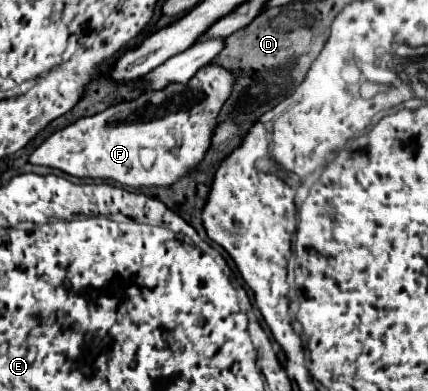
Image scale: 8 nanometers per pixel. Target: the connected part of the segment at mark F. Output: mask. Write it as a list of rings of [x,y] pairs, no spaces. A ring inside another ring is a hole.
[[[208,63],[188,83],[170,83],[168,91],[144,91],[136,99],[114,103],[96,115],[78,119],[50,135],[28,161],[60,169],[72,177],[104,179],[134,189],[172,187],[204,161],[212,145],[212,131],[218,127],[220,109],[232,87],[234,73],[218,63]]]

